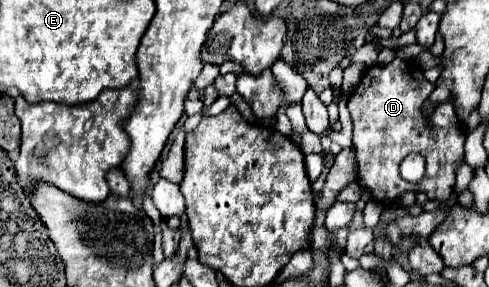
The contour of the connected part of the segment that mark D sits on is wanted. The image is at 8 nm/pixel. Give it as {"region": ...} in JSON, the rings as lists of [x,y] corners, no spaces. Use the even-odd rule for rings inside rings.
{"region":[[[393,59],[389,65],[373,65],[365,71],[359,87],[349,97],[349,111],[353,119],[353,149],[357,155],[359,165],[359,185],[371,193],[377,201],[393,201],[401,193],[411,191],[415,185],[407,183],[399,175],[399,165],[403,157],[409,153],[421,153],[427,161],[425,177],[419,181],[419,191],[425,191],[429,199],[441,199],[447,201],[455,187],[455,167],[463,161],[463,145],[465,145],[465,133],[461,129],[461,123],[455,115],[455,99],[447,99],[433,107],[431,117],[425,115],[423,107],[429,101],[431,91],[435,89],[435,83],[429,83],[423,79],[423,69],[413,61]]]}

